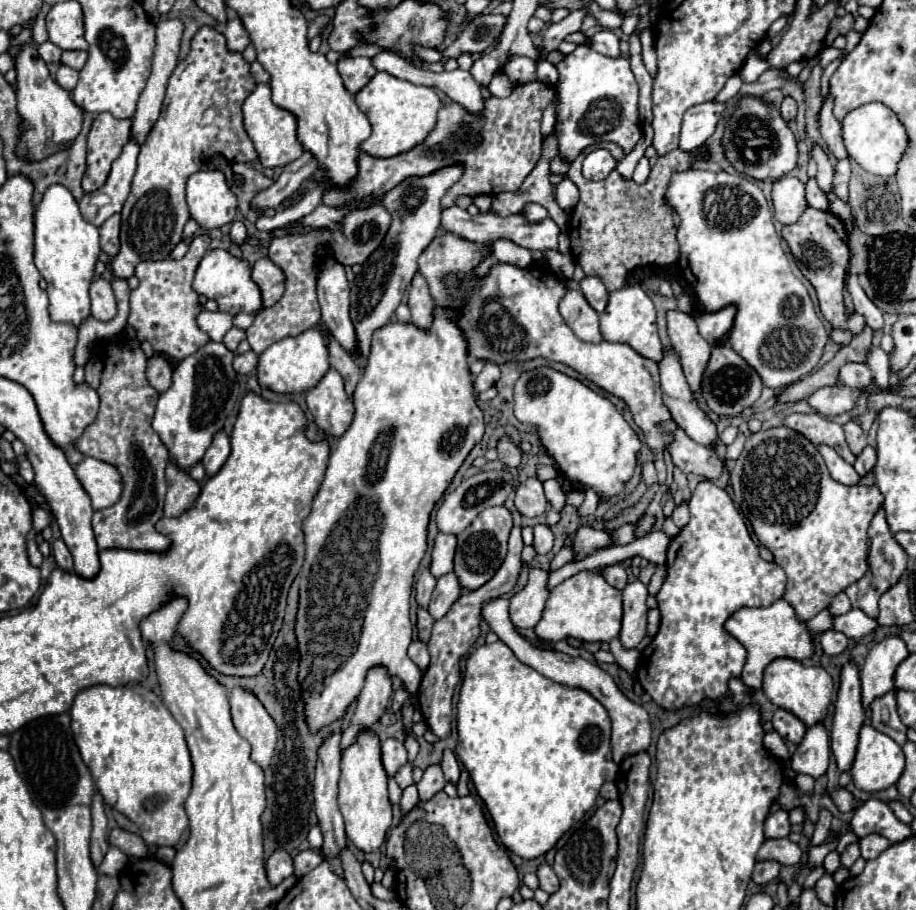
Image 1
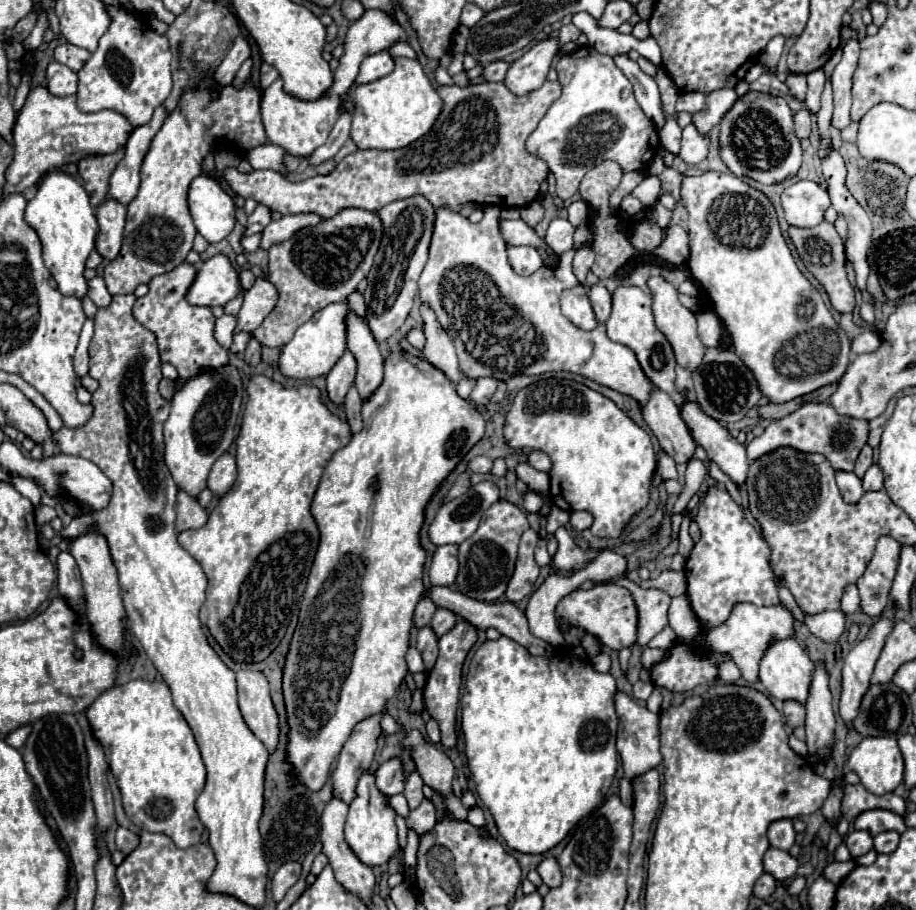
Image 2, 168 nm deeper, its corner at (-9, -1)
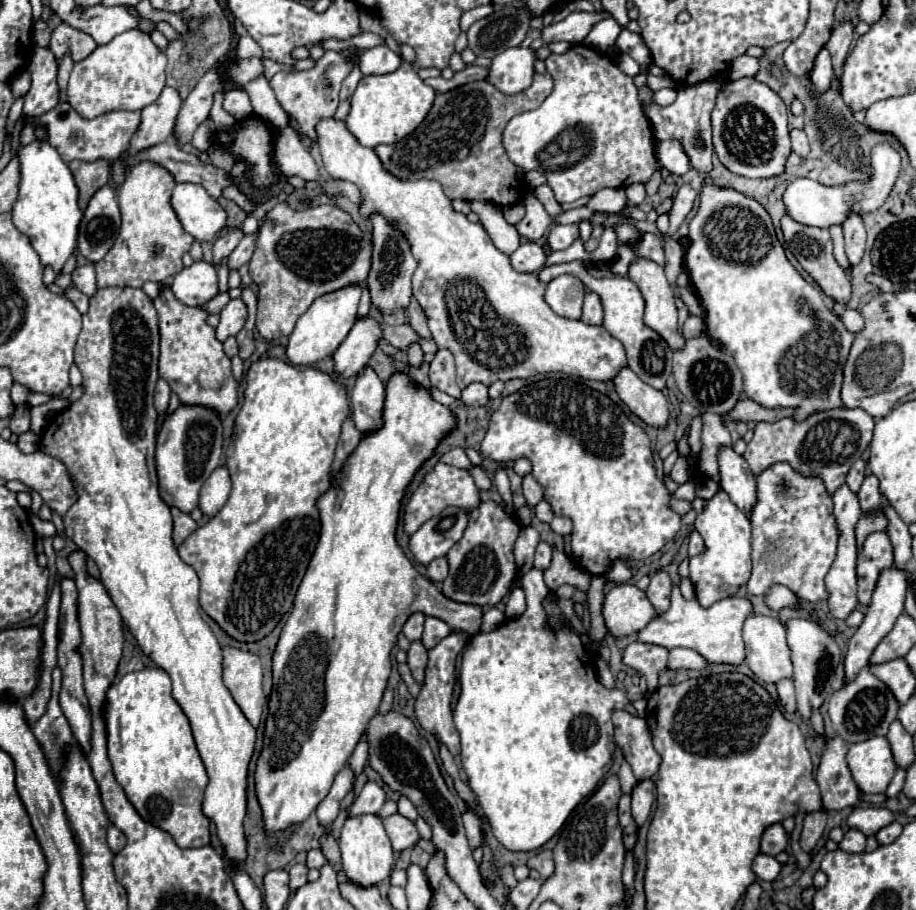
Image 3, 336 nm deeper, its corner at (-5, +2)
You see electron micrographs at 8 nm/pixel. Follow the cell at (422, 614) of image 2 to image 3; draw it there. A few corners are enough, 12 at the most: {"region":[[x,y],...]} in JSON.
{"region":[[424,614],[408,618],[402,634],[408,642],[420,640],[424,630]]}

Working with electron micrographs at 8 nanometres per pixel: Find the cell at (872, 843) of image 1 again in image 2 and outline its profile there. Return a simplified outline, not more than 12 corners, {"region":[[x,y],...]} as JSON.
{"region":[[884,831],[874,837],[876,853],[896,851],[898,833]]}

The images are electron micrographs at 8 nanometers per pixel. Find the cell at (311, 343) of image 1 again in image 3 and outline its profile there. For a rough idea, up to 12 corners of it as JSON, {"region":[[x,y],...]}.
{"region":[[362,286],[316,298],[290,334],[288,360],[332,356],[358,320]]}

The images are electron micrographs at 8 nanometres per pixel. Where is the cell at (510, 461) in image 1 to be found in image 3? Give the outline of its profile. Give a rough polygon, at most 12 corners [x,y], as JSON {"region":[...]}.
{"region":[[524,476],[522,490],[530,508],[542,502],[542,488],[532,478]]}

